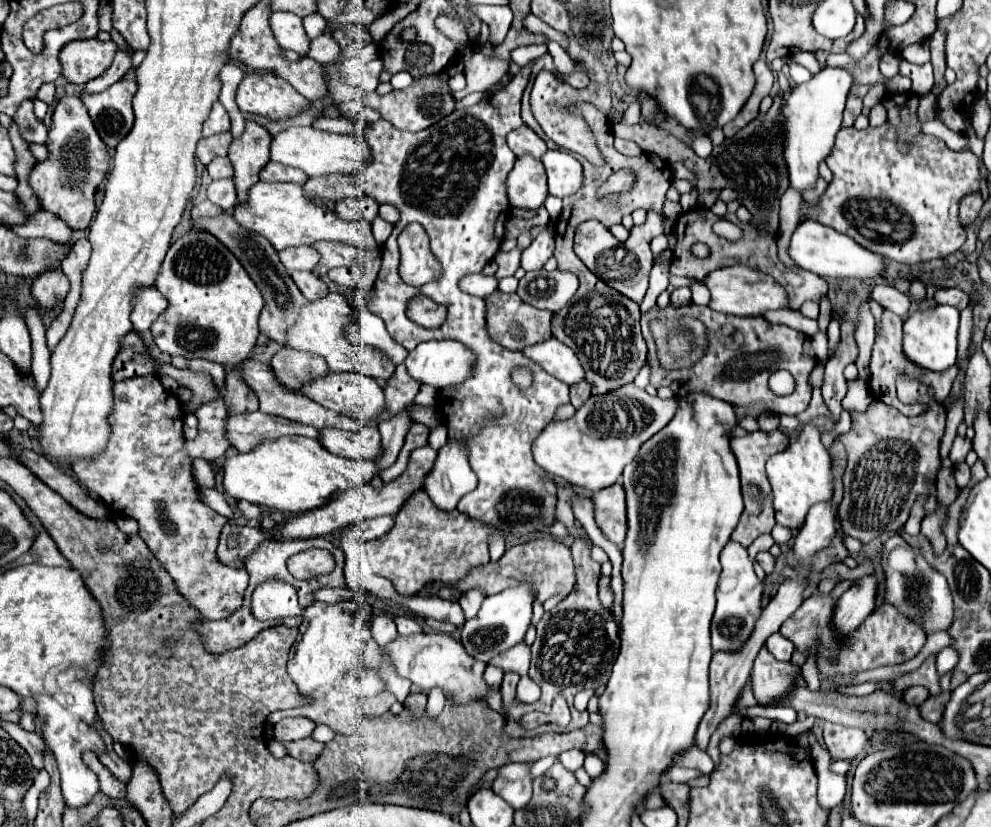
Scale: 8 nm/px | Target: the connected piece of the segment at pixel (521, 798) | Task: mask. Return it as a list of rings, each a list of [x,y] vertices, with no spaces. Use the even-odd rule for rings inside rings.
[[[509,763],[501,767],[499,777],[493,781],[493,791],[513,809],[525,807],[531,799],[529,763]]]

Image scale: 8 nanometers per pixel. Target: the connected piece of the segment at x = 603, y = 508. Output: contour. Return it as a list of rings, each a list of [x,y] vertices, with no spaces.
[[[621,481],[595,493],[593,507],[595,507],[597,525],[601,527],[603,535],[621,547],[623,539],[625,539],[625,531],[627,531],[625,491],[623,491]]]

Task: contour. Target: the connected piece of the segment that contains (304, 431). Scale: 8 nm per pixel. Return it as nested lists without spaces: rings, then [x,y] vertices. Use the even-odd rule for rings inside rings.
[[[261,411],[227,415],[225,419],[225,437],[237,451],[251,451],[257,443],[265,439],[277,439],[283,435],[305,435],[313,439],[319,437],[317,429],[311,425],[301,425],[297,421],[267,415]]]

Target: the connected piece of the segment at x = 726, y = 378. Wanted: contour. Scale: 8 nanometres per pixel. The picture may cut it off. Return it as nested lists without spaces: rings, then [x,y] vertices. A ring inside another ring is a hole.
[[[747,317],[747,327],[749,329],[749,339],[747,335],[743,335],[743,343],[739,343],[737,339],[735,341],[715,341],[711,345],[719,347],[719,351],[707,351],[707,355],[695,363],[691,369],[681,369],[681,371],[665,371],[659,367],[659,361],[657,359],[649,359],[649,367],[651,367],[651,385],[653,387],[669,387],[675,397],[683,397],[687,393],[707,393],[711,397],[717,397],[717,399],[723,399],[731,405],[751,405],[753,401],[757,399],[763,399],[769,407],[771,407],[771,413],[785,413],[785,415],[797,415],[797,413],[803,413],[807,407],[809,407],[809,401],[811,401],[811,387],[809,387],[809,373],[813,371],[815,363],[817,363],[817,357],[811,349],[811,339],[787,325],[773,325],[773,323],[767,323],[763,317]],[[779,369],[787,369],[793,379],[795,379],[795,391],[787,397],[777,397],[769,387],[767,387],[767,379],[773,371],[779,371]]]

